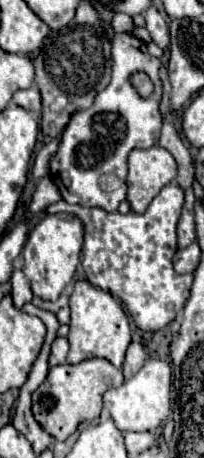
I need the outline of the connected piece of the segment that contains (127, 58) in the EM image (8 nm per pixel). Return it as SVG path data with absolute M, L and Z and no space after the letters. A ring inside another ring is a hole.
M114 34L112 36L112 80L106 86L106 90L98 92L92 106L88 110L80 110L76 112L66 130L62 132L62 140L60 140L60 148L54 154L54 158L50 160L50 178L54 180L54 184L58 186L62 198L70 204L88 204L88 206L98 206L104 208L108 212L114 212L118 208L118 204L122 200L126 200L126 158L130 154L130 150L134 148L150 148L154 144L158 144L158 136L160 136L160 128L162 128L162 112L160 112L160 98L162 98L162 82L158 76L158 68L160 68L160 60L150 56L146 52L146 44L136 38L134 34ZM132 72L146 72L150 74L152 82L154 82L154 92L150 98L140 98L138 92L134 90L134 86L128 82ZM114 174L118 178L116 186L106 186L104 180L106 176Z

